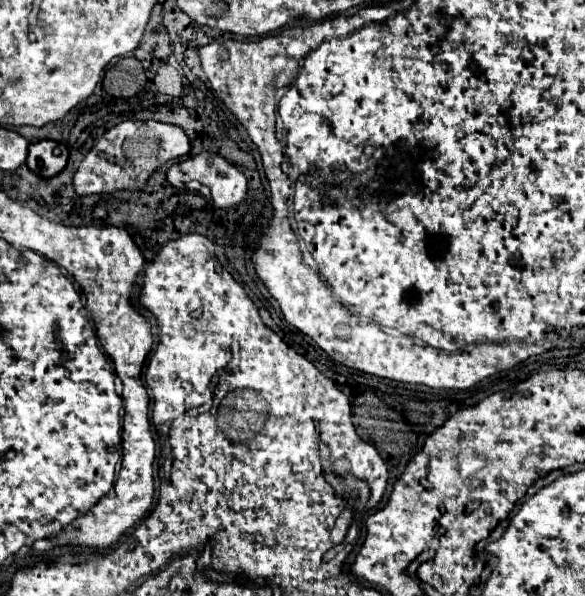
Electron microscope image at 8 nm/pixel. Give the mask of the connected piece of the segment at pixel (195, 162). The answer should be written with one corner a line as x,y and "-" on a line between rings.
200,153
182,163
176,163
168,169
166,177
174,187
184,187
188,181
198,181
198,183
210,187
212,201
218,209
238,207
246,199
246,191
248,191
248,181
246,181
244,173
238,171
232,163
228,163
222,155
216,155
216,153

